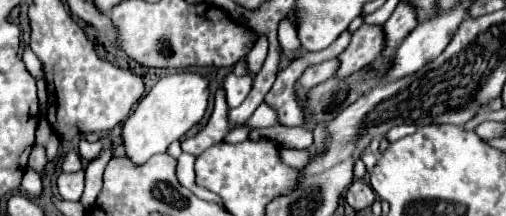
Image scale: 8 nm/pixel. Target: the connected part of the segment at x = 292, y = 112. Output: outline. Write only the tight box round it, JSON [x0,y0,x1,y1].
[264,32,350,126]

